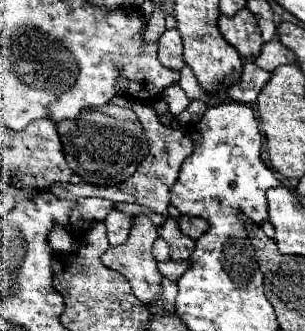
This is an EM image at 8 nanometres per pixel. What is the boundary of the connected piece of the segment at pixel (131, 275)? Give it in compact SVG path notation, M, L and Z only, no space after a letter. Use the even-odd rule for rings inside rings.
M137 216L135 218L135 226L131 230L131 236L125 244L121 246L111 246L105 250L105 254L101 256L101 262L103 266L107 266L109 270L115 270L119 274L123 274L131 288L133 288L133 294L145 304L145 306L151 306L153 302L159 300L159 294L163 294L163 288L161 288L161 276L157 272L157 262L151 254L151 248L153 248L153 242L157 238L157 228L151 224L151 220L147 216Z

